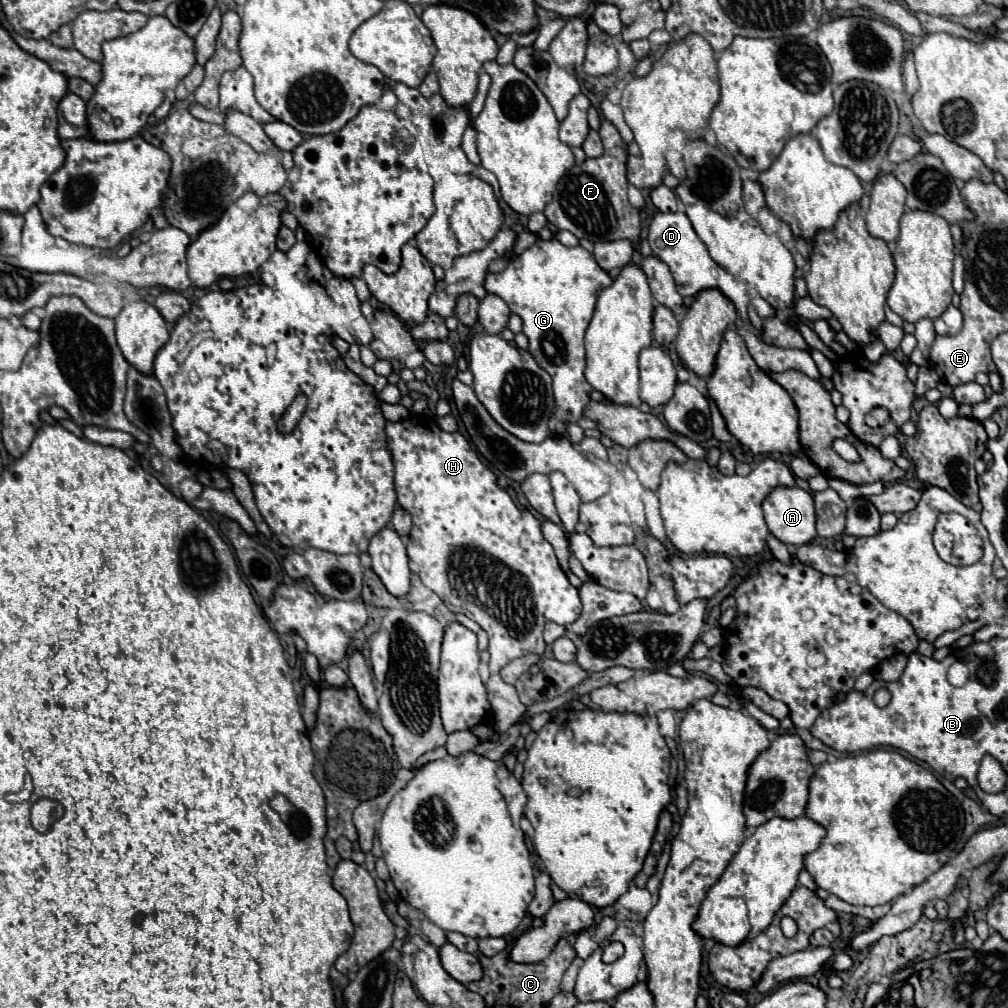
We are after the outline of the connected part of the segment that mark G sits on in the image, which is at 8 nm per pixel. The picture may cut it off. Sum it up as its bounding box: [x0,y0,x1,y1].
[485,238,613,436]

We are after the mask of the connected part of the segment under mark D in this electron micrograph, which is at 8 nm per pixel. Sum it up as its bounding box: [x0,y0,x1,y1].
[647,212,749,318]

